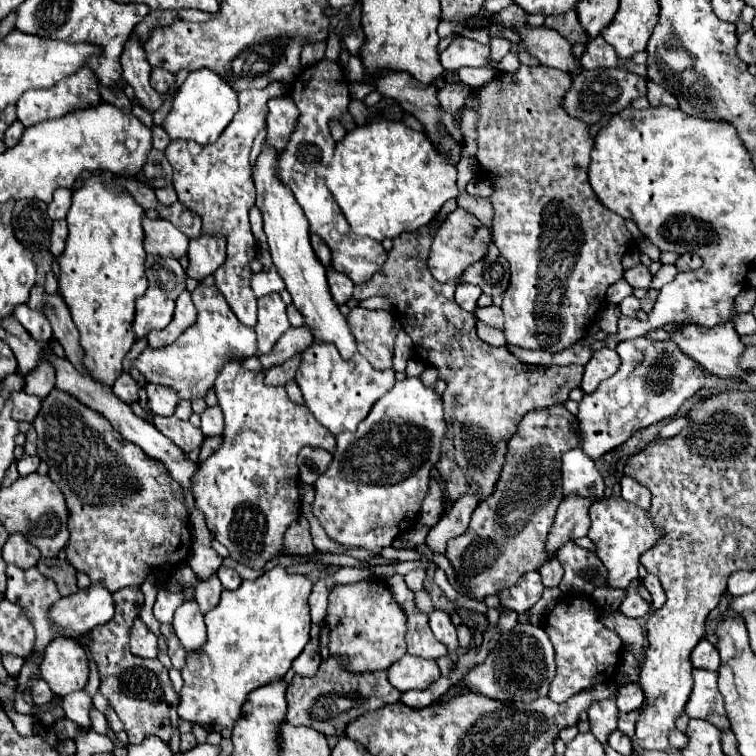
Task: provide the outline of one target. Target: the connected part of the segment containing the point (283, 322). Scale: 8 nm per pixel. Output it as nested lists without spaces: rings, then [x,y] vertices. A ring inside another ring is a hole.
[[[279,293],[265,295],[259,299],[259,323],[255,327],[257,333],[257,355],[267,355],[277,339],[291,327],[285,315],[285,303]]]

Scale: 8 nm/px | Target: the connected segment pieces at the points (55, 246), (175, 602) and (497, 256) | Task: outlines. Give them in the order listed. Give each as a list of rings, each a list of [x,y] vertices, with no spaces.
[[[55,221],[51,229],[51,255],[59,257],[65,249],[65,239],[67,239],[67,223],[65,221]]]
[[[159,589],[157,601],[155,601],[155,607],[153,607],[155,619],[157,619],[159,623],[171,623],[173,613],[175,613],[175,607],[179,607],[179,603],[183,603],[185,599],[191,599],[191,597],[193,597],[191,591],[181,591],[181,593],[171,595],[169,591]]]
[[[493,241],[489,245],[487,255],[481,261],[467,267],[459,281],[481,287],[481,291],[489,297],[503,295],[503,291],[509,287],[509,267]]]

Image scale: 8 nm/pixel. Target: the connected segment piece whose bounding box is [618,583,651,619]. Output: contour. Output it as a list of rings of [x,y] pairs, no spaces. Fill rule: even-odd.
[[[631,583],[629,589],[627,589],[627,597],[625,597],[625,601],[621,603],[618,611],[621,611],[621,613],[627,615],[627,617],[631,617],[631,619],[639,619],[639,617],[645,617],[645,615],[651,611],[651,605],[637,595],[635,583]]]

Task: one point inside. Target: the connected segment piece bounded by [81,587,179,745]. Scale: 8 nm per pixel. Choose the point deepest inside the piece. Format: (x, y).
(140, 691)

